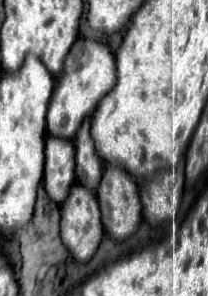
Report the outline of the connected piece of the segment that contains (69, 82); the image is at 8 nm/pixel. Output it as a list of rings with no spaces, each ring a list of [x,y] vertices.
[[[79,37],[65,59],[63,73],[55,81],[55,89],[47,111],[47,129],[49,129],[47,133],[63,139],[73,139],[83,117],[95,111],[99,99],[113,85],[115,85],[115,57],[111,49],[101,41]]]

